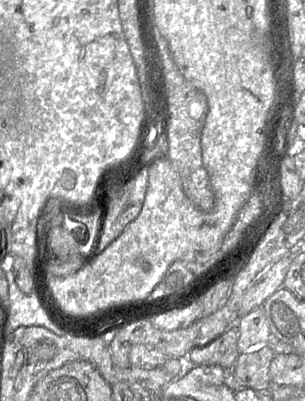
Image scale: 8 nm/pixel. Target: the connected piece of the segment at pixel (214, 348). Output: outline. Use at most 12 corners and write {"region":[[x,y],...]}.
{"region":[[236,324],[205,346],[192,348],[190,365],[232,370],[239,356]]}

